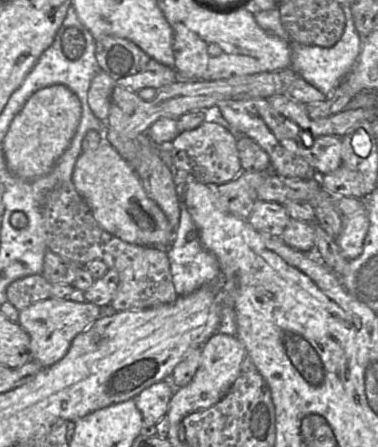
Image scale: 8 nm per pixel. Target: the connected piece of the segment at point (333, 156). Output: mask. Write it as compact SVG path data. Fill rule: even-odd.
M320 136L310 148L300 148L299 154L317 171L317 175L327 175L343 165L342 141L336 136Z

